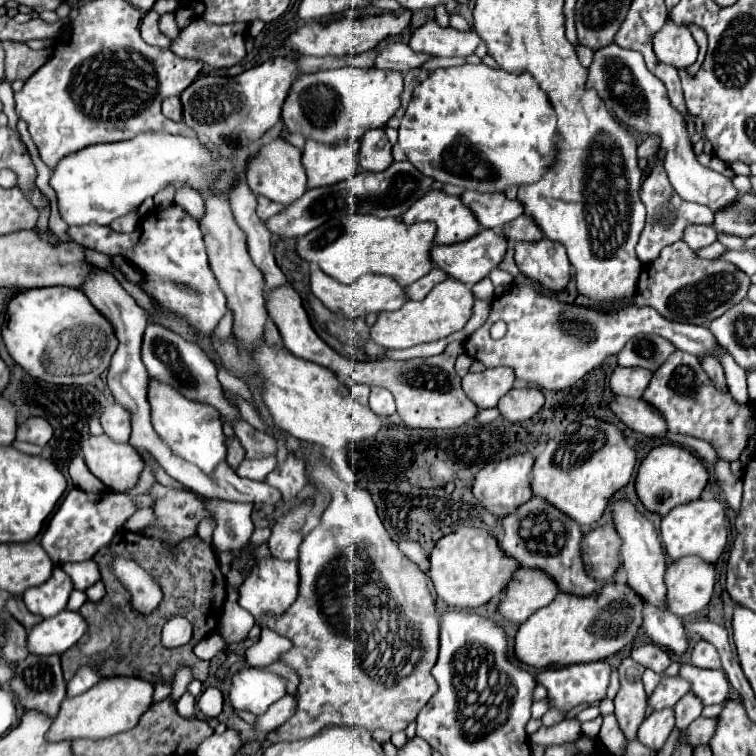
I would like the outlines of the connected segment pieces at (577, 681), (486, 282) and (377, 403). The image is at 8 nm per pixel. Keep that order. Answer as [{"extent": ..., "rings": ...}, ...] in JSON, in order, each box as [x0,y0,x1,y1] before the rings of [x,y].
[{"extent":[534,660,612,714],"rings":[[[606,660],[588,662],[588,664],[572,664],[572,666],[554,666],[544,668],[534,676],[534,680],[548,690],[548,704],[552,710],[558,710],[562,714],[568,714],[580,704],[592,704],[606,698],[606,690],[610,686],[610,674],[612,666]]]},{"extent":[472,277,495,300],"rings":[[[486,277],[480,282],[476,283],[472,288],[474,297],[480,300],[490,300],[494,298],[494,290],[495,287],[489,277]]]},{"extent":[370,388,396,418],"rings":[[[372,388],[372,394],[370,394],[370,410],[374,414],[378,414],[380,418],[392,416],[396,412],[394,396],[390,396],[390,392],[386,392],[384,388]]]}]

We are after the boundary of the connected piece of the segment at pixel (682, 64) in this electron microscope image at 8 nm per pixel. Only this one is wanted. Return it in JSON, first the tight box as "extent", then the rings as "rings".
{"extent":[652,20,698,68],"rings":[[[670,20],[652,38],[654,54],[660,62],[674,68],[688,68],[696,62],[698,46],[686,26],[674,26]]]}

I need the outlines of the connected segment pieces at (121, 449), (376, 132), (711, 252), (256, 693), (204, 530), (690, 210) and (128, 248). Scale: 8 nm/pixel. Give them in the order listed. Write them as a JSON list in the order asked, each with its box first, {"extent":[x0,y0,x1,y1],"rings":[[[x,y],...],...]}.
[{"extent":[82,434,144,492],"rings":[[[106,434],[84,440],[82,454],[90,472],[114,492],[126,492],[136,486],[140,472],[144,470],[144,460],[134,446],[114,442]]]},{"extent":[360,128,392,172],"rings":[[[384,128],[368,130],[360,140],[360,168],[368,172],[384,172],[392,162],[392,144],[388,142]]]},{"extent":[696,240,726,258],"rings":[[[718,240],[714,242],[714,244],[710,244],[710,246],[706,246],[706,248],[702,248],[702,250],[696,250],[696,256],[698,258],[718,258],[722,252],[726,252],[726,246],[722,246]]]},{"extent":[228,666,286,716],"rings":[[[244,666],[232,674],[228,696],[236,710],[248,710],[258,716],[286,696],[286,678],[270,670]]]},{"extent":[197,519,216,543],"rings":[[[212,519],[202,520],[197,528],[197,535],[206,543],[212,543],[212,534],[216,527],[216,522]]]},{"extent":[636,152,714,264],"rings":[[[658,152],[658,162],[652,168],[652,172],[648,174],[648,178],[644,180],[642,190],[640,190],[640,198],[642,198],[642,202],[648,210],[648,216],[646,216],[646,226],[644,226],[644,230],[640,234],[640,240],[638,240],[638,246],[636,246],[636,254],[644,264],[654,262],[664,246],[678,242],[688,224],[712,224],[712,218],[714,218],[714,212],[710,208],[706,208],[702,204],[696,204],[696,202],[682,200],[674,192],[674,188],[670,188],[670,180],[668,180],[668,176],[662,168],[660,156],[662,156],[662,152]]]},{"extent":[68,206,226,334],"rings":[[[170,206],[146,216],[130,234],[112,232],[108,226],[74,226],[68,230],[74,242],[98,250],[108,256],[124,256],[144,274],[144,290],[166,310],[182,316],[192,328],[202,334],[212,334],[226,316],[226,298],[218,288],[204,250],[200,224],[182,208]]]}]

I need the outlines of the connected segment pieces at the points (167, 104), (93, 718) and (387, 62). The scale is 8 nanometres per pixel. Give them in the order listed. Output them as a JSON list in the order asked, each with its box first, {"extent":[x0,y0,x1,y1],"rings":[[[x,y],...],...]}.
[{"extent":[162,98,182,122],"rings":[[[166,98],[162,102],[162,114],[170,120],[180,122],[182,120],[182,102],[180,102],[180,98]]]},{"extent":[46,678,154,740],"rings":[[[104,678],[96,686],[92,686],[88,692],[66,698],[62,702],[62,708],[58,716],[54,718],[46,738],[56,740],[76,740],[76,738],[106,738],[114,736],[118,732],[126,732],[134,728],[140,720],[140,716],[152,706],[152,694],[154,686],[142,678]]]},{"extent":[376,42,432,72],"rings":[[[396,42],[396,44],[380,44],[380,54],[376,58],[376,68],[382,70],[400,70],[408,72],[414,68],[422,68],[424,62],[428,62],[432,56],[410,50],[408,44]]]}]

